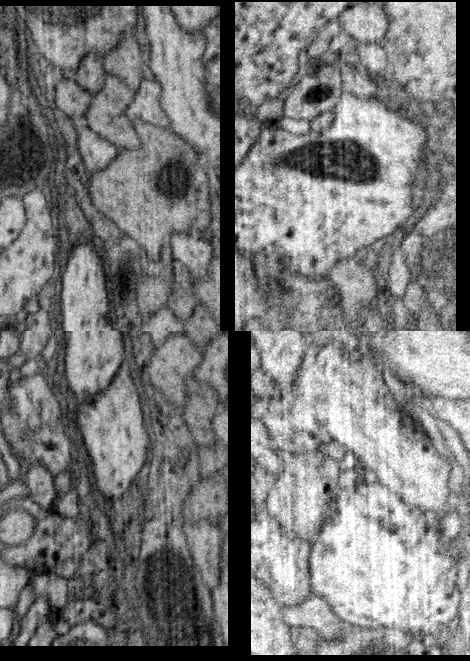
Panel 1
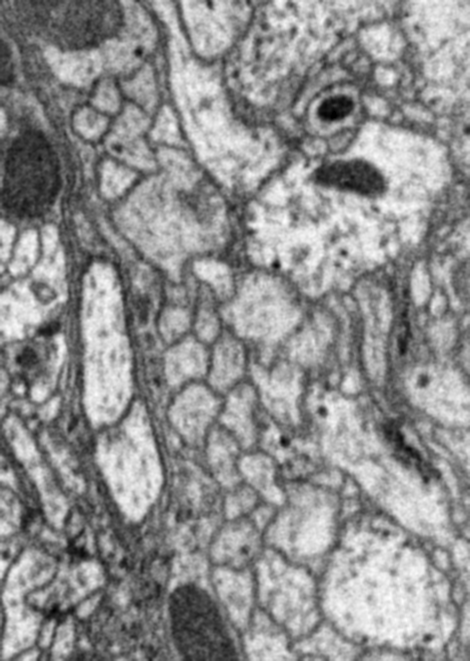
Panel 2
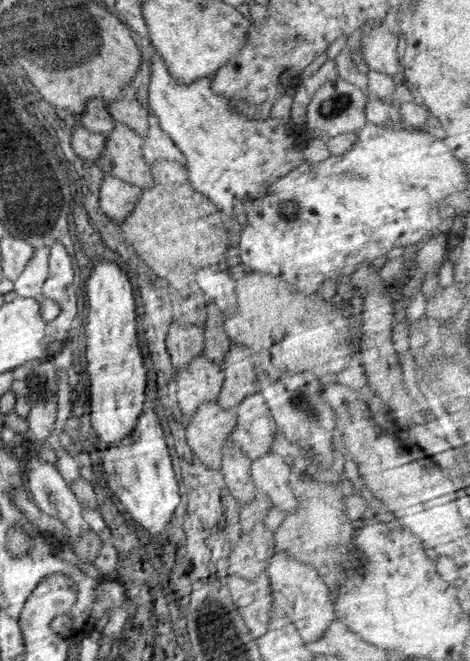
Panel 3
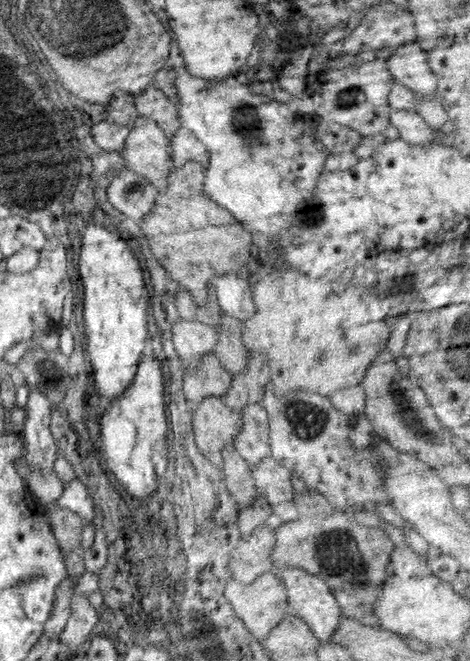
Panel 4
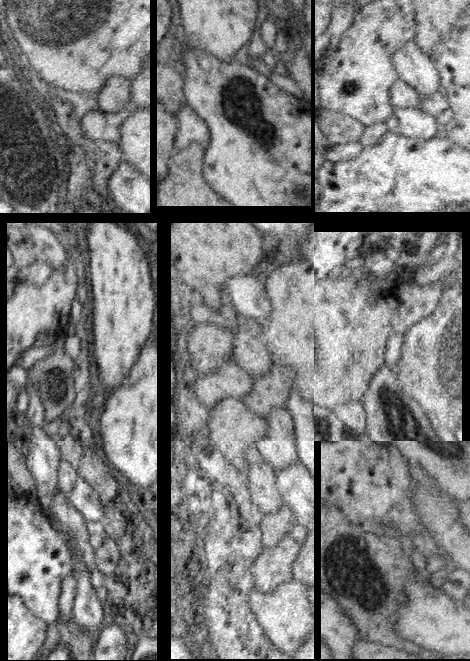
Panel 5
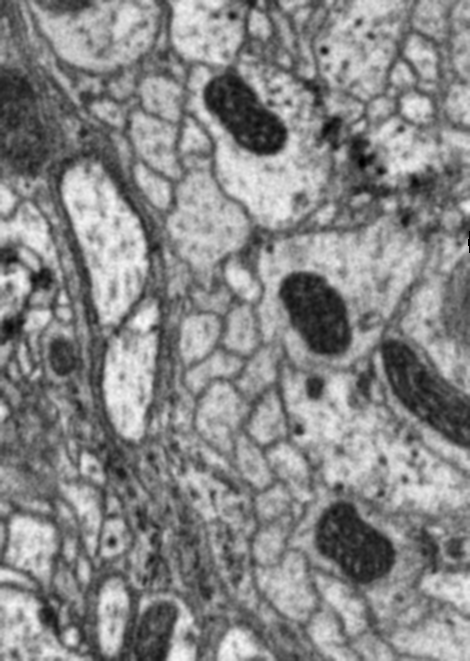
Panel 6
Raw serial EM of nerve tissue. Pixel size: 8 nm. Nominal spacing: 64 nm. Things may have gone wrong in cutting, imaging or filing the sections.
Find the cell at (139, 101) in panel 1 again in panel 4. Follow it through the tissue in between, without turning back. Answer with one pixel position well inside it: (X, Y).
(186, 148)

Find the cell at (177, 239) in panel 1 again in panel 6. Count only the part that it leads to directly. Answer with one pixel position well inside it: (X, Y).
(246, 285)

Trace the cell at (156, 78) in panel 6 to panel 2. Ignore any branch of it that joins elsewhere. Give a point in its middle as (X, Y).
(141, 88)

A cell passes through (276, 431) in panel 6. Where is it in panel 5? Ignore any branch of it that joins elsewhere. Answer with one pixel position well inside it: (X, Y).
(278, 448)

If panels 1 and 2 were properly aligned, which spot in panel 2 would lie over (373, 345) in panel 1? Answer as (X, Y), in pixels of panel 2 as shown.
(368, 376)

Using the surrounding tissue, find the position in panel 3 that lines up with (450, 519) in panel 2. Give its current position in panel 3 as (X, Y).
(454, 516)

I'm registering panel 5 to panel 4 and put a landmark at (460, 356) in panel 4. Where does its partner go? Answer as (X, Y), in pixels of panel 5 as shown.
(453, 369)

